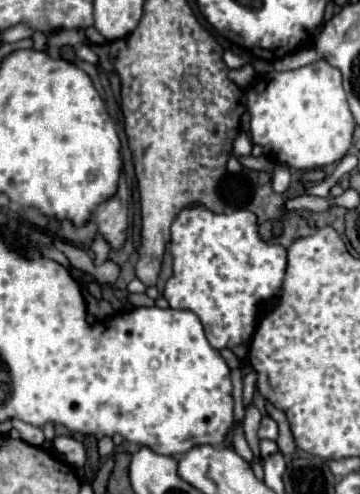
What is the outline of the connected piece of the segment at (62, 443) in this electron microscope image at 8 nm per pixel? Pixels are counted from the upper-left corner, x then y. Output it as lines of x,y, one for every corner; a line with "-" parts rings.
55,438
53,446
59,454
65,456
65,460
75,466
81,468
85,464
85,448
81,442
77,442
75,438

